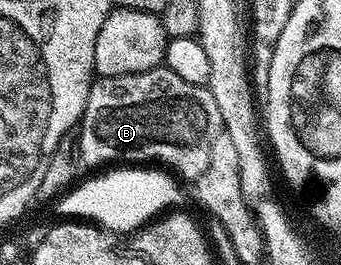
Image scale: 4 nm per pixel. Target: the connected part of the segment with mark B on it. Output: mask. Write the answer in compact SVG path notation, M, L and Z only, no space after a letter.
M159 65L150 71L131 75L103 75L95 78L90 84L88 101L76 134L78 154L85 166L86 163L90 167L98 167L101 163L142 165L147 162L145 159L155 159L158 162L155 164L175 167L170 169L183 180L194 181L200 173L204 173L204 169L208 169L208 153L212 153L212 141L216 141L221 132L220 109L216 109L216 97L212 97L209 86L192 85L184 81L184 77L176 77L176 73L172 73L165 65Z

